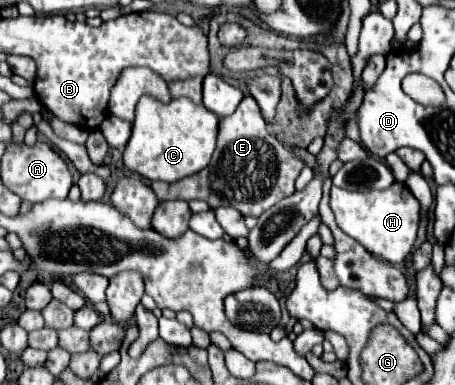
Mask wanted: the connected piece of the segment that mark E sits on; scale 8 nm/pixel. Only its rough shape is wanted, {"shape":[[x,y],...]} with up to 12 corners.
{"shape":[[245,95],[219,121],[209,167],[153,181],[159,201],[203,199],[241,215],[295,193],[305,163]]}

